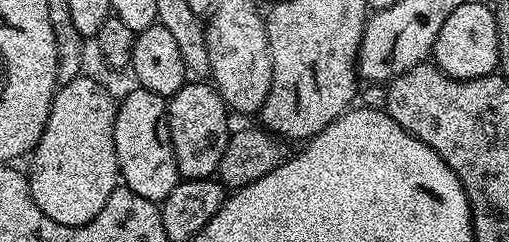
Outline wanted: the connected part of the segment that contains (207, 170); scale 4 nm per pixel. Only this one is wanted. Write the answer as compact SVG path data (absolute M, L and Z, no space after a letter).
M200 79L189 80L167 102L168 130L172 150L176 156L176 169L181 178L211 178L220 168L222 151L230 136L228 117L230 110L211 84Z

